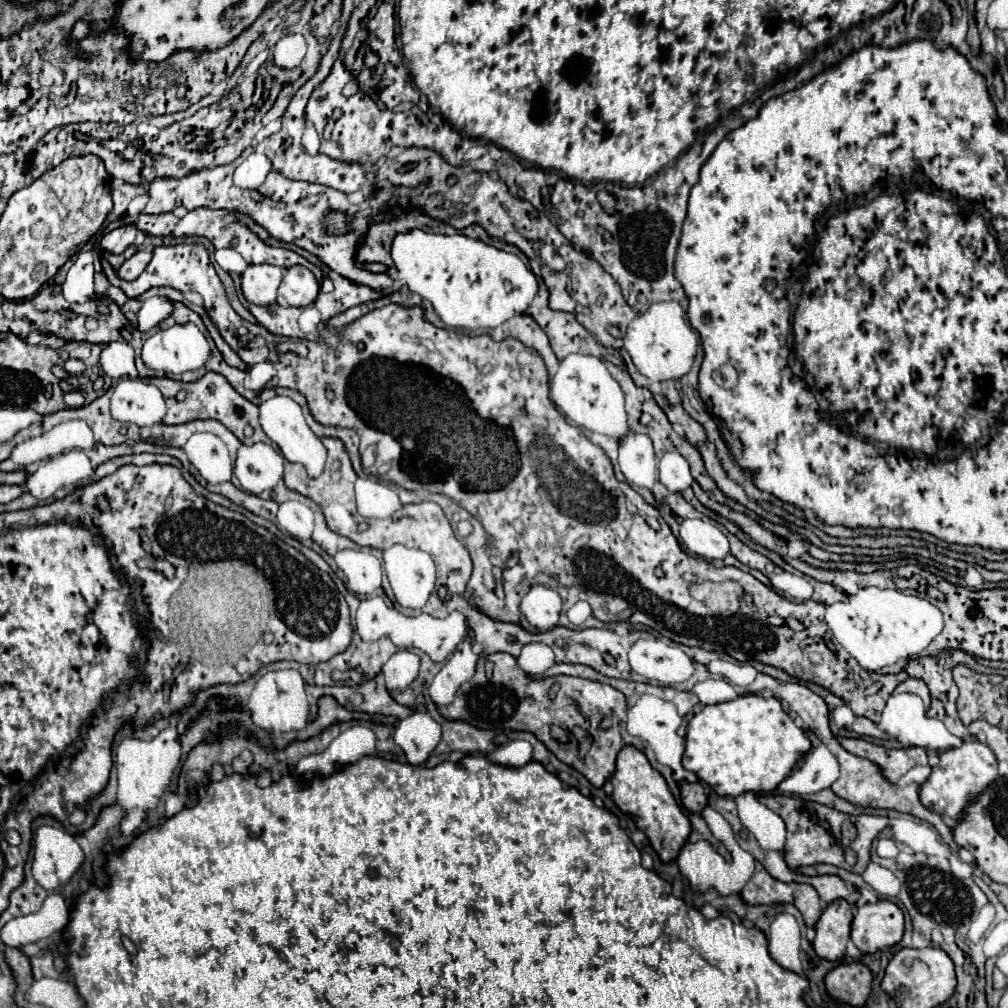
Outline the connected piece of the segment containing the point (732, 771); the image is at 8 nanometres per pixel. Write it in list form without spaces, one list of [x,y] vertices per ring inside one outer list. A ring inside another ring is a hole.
[[[755,693],[703,707],[689,721],[685,739],[683,767],[713,785],[721,797],[737,797],[747,791],[769,793],[777,789],[779,781],[783,781],[811,749],[811,741],[783,711],[779,699],[765,699]]]

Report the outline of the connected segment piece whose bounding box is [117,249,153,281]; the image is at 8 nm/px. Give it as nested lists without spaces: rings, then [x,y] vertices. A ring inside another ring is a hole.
[[[139,249],[133,257],[129,257],[129,259],[117,269],[117,275],[119,275],[121,279],[127,279],[127,281],[137,279],[137,277],[145,271],[145,267],[149,265],[151,257],[153,257],[151,251],[147,251],[147,249]]]

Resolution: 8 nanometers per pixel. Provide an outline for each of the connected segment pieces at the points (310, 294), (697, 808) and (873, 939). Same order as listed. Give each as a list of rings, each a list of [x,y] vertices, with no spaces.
[[[293,265],[285,269],[285,277],[279,285],[279,297],[283,303],[291,307],[307,307],[315,301],[317,293],[319,293],[319,283],[307,267]]]
[[[683,781],[683,783],[681,783],[681,803],[685,805],[687,811],[691,811],[691,813],[701,813],[703,807],[707,805],[707,795],[705,795],[703,785],[701,785],[699,781],[697,781],[697,783]]]
[[[877,901],[865,903],[857,909],[851,939],[853,943],[865,951],[873,953],[885,947],[899,943],[903,937],[903,911],[893,901]]]

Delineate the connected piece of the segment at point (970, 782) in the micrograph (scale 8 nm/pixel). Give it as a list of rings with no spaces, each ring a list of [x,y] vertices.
[[[969,737],[961,743],[961,747],[947,749],[939,755],[939,765],[933,767],[929,779],[919,787],[919,797],[927,809],[931,809],[935,813],[945,811],[951,819],[959,819],[965,805],[975,795],[979,795],[991,781],[995,781],[995,777],[997,777],[995,755],[991,753],[991,749],[987,745]]]

